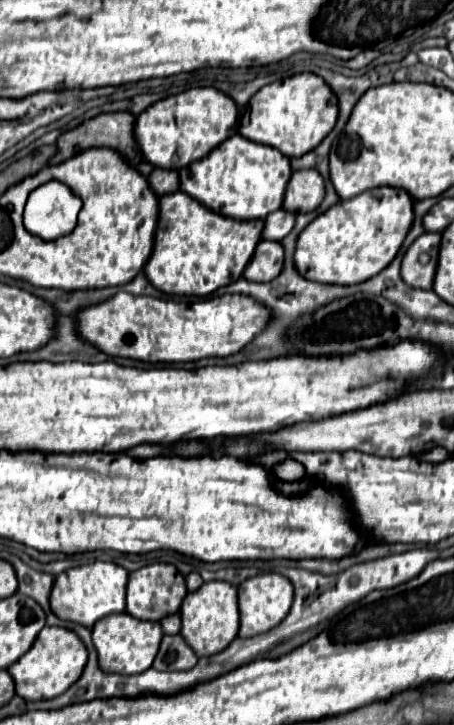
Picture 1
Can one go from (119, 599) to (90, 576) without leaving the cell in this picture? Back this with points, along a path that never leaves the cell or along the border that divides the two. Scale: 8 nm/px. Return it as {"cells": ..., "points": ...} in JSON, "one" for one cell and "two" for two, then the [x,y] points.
{"cells":"one","points":[[118,597],[104,580]]}

